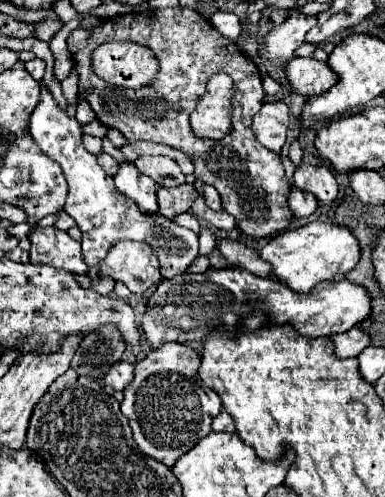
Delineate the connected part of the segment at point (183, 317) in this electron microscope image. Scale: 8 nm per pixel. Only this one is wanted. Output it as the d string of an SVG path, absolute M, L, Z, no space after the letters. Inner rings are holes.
M225 268L207 270L205 274L179 274L171 280L159 282L143 316L143 332L151 348L159 348L165 342L199 344L213 328L217 328L217 324L235 326L241 320L243 332L253 332L265 322L273 322L291 324L299 334L317 338L347 332L361 324L369 314L369 292L347 278L321 282L311 292L299 294L289 290L279 280L259 278L241 268Z

